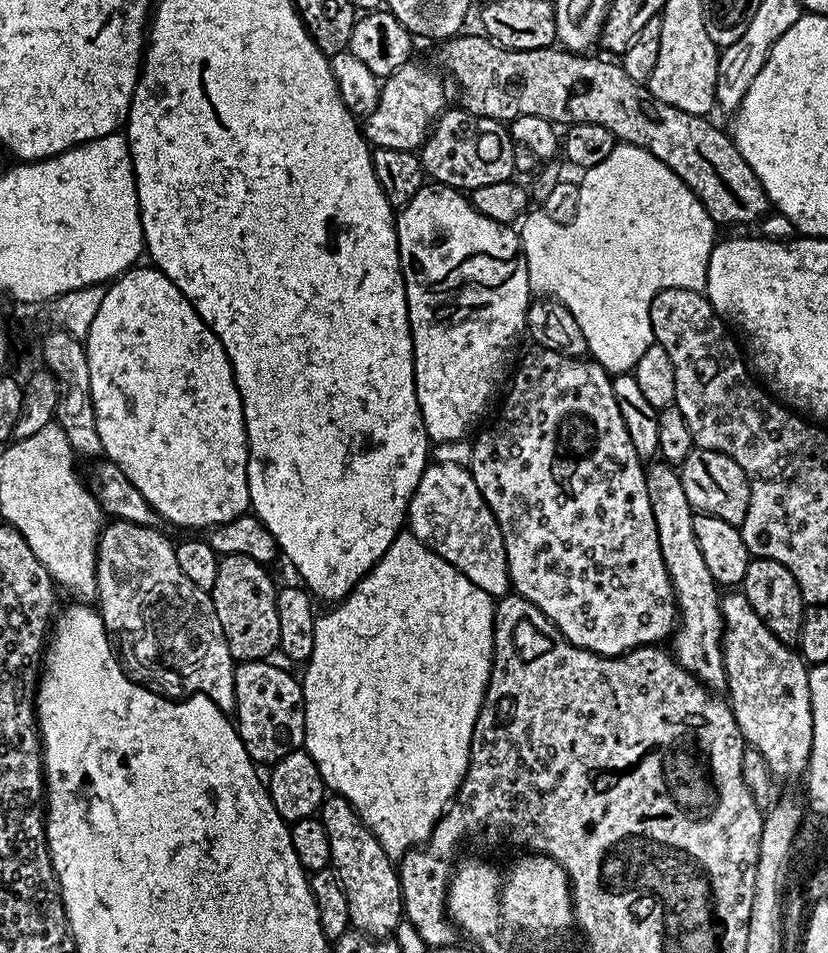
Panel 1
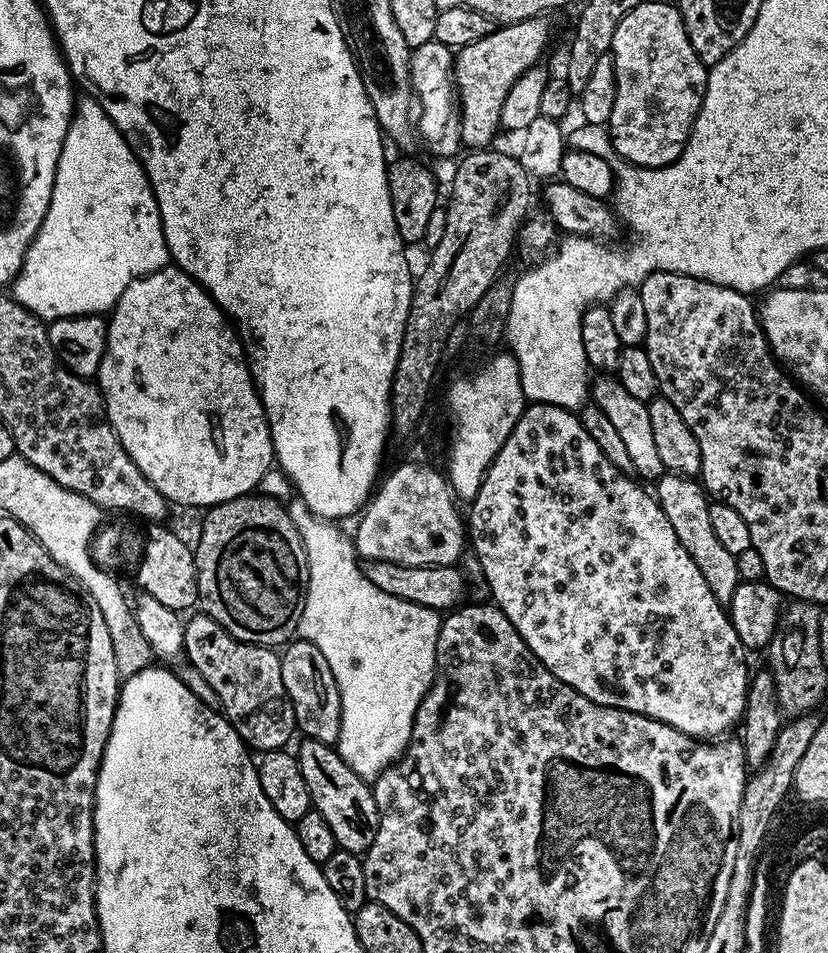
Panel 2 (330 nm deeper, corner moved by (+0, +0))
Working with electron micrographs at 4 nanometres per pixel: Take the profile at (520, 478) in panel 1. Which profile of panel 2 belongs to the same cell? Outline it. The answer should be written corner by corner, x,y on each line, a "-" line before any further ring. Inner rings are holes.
529,403
524,409
518,426
506,438
502,450
492,459
488,472
484,475
478,494
470,502
472,513
466,516
466,536
470,548
476,551
480,559
480,568
484,571
484,580
492,591
491,599
510,618
516,627
516,633
523,638
526,646
538,659
566,686
578,690
586,698
596,704
605,704
607,708
621,708
627,712
637,712
660,720
663,724
682,730
687,736
697,738
720,738
732,727
741,723
746,698
748,697
748,682
750,668
744,665
746,649
738,638
738,630
734,630
731,615
725,605
714,598
710,586
706,586
706,578
702,578
702,570
694,566
694,558
686,554
682,542
678,542
678,534
674,534
674,526
666,522
666,514
662,514
660,504
655,495
635,484
637,481
631,475
620,472
598,450
598,442
586,434
580,425
580,417
575,411
559,408
553,404
-
596,660
605,676
596,680

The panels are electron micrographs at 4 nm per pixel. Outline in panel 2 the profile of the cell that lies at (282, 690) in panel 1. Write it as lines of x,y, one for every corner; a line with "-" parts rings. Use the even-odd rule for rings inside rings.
189,615
184,625
183,655
187,663
210,682
218,694
223,715
249,749
257,753
274,752
285,747
292,735
297,735
296,719
286,686
282,686
282,666
279,655
271,647
233,640
231,634
209,616

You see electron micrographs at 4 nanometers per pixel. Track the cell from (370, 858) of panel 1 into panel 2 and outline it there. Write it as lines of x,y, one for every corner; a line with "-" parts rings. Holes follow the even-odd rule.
307,738
301,741
300,749
295,749
294,755
302,770
306,790
310,790
313,809
322,814
322,818
326,818
326,823
336,839
337,848
357,854
367,852
374,842
374,834
378,834
378,806
374,802
369,781
354,774
354,770
346,766
333,745

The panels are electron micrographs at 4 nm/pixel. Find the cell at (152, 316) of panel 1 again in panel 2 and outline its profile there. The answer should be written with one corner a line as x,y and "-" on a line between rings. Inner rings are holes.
178,267
160,268
157,272
151,272
130,282
130,286
122,290
122,298
118,298
115,308
107,317
107,322
108,341
100,363
98,387
104,393
104,408
108,411
108,421
112,423
118,442
124,447
134,466
142,470
144,477
173,505
189,504
192,508
200,508
199,510
207,510
214,504
230,502
259,489
256,487
259,486
260,479
267,474
268,467
273,467
274,464
272,435
268,429
268,420
264,416
264,404
252,382
252,371
248,368
243,343
235,327
229,323
224,311
216,305
208,291
194,277
187,276

